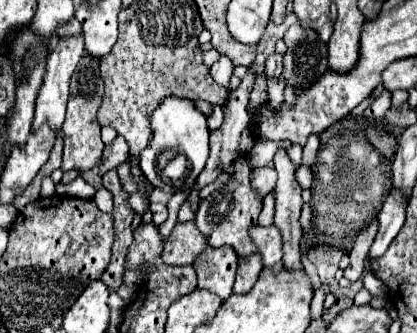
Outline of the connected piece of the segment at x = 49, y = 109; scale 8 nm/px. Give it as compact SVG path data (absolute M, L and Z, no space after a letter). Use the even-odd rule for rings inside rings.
M70 36L60 40L58 48L54 52L50 52L48 56L48 72L44 76L44 86L40 88L40 94L36 98L36 116L34 116L34 124L32 130L36 132L42 124L50 126L54 130L54 134L62 132L64 126L64 118L66 118L66 102L68 102L68 86L70 86L70 78L80 62L84 54L84 38L82 36Z

